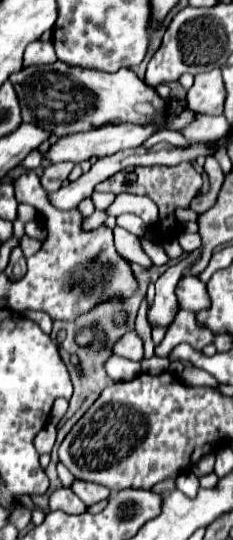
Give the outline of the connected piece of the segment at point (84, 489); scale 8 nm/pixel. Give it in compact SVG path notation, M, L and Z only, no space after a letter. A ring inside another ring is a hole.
M75 481L73 483L73 491L87 507L109 497L109 489L107 487L101 487L97 483L87 483L87 481Z

